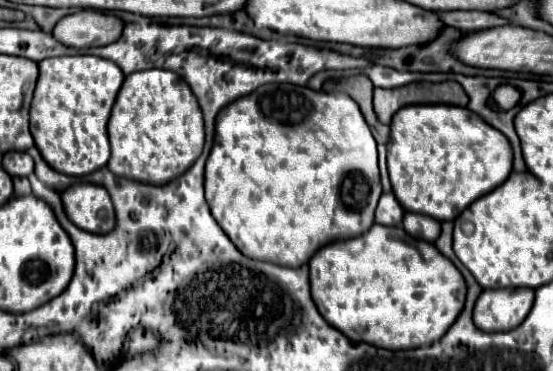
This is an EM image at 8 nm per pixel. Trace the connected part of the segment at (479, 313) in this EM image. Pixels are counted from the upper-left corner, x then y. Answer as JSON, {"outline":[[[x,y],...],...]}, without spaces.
{"outline":[[[534,289],[482,291],[474,307],[474,323],[482,331],[508,331],[530,313]]]}

